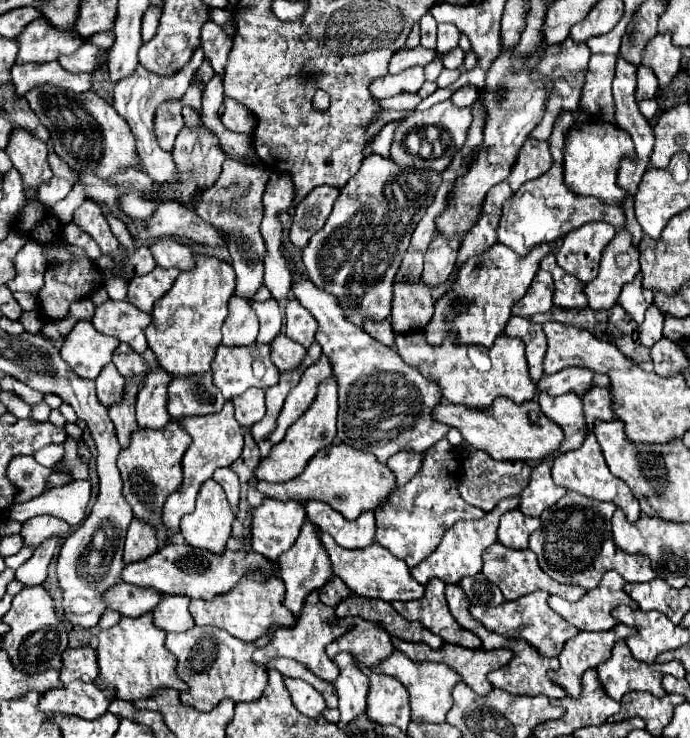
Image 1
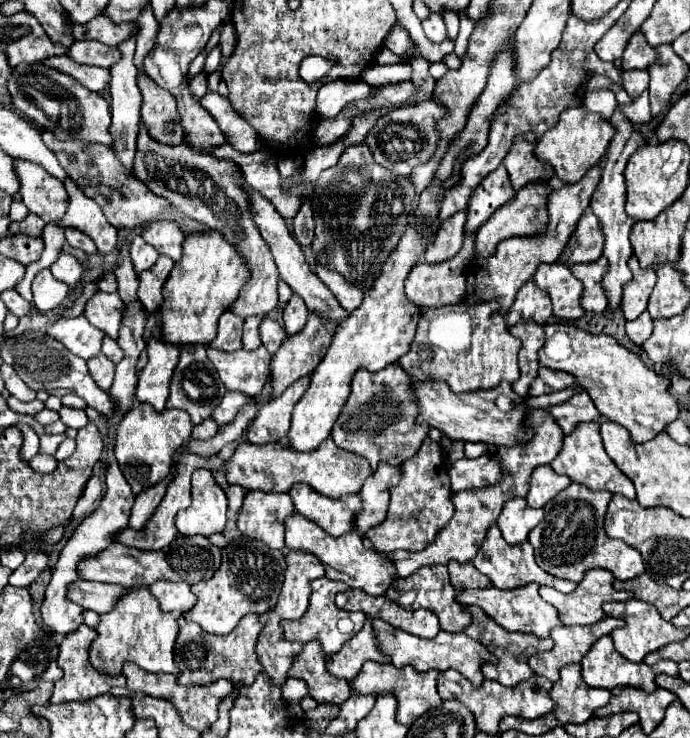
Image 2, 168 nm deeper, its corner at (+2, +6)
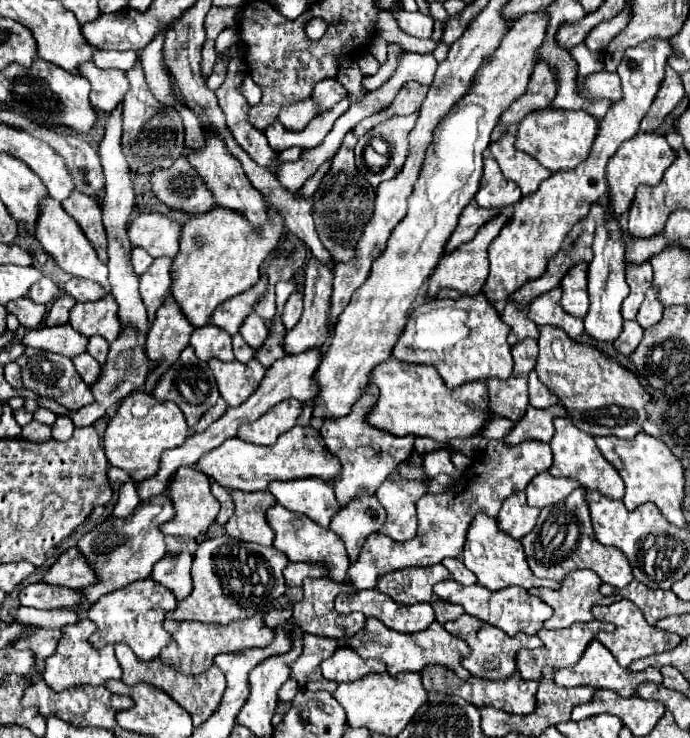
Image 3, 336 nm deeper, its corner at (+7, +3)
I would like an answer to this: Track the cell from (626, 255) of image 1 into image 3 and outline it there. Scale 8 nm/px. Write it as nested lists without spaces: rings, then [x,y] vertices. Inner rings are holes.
[[[574,264],[568,274],[562,280],[562,300],[560,306],[576,318],[584,318],[584,312],[588,312],[588,264]]]

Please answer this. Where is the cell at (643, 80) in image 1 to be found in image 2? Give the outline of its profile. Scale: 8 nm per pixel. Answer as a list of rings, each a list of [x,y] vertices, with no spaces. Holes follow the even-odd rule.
[[[645,69],[623,71],[623,87],[631,99],[637,99],[649,87],[649,73]]]

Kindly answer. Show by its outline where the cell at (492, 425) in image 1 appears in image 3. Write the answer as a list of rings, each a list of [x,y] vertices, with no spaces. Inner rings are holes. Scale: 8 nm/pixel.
[[[394,356],[370,372],[366,390],[376,390],[378,398],[364,422],[394,436],[412,434],[448,442],[452,438],[470,438],[478,434],[488,420],[488,390],[484,382],[474,380],[450,390],[436,368],[426,364],[406,364]]]

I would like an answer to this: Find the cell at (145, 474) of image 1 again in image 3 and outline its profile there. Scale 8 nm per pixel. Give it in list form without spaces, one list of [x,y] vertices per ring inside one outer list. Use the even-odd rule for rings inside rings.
[[[132,392],[128,394],[112,420],[108,422],[108,428],[102,438],[102,448],[106,452],[106,458],[110,466],[126,470],[134,482],[142,482],[146,478],[152,478],[158,470],[160,456],[168,448],[178,448],[188,438],[188,424],[184,420],[184,414],[180,408],[170,400],[156,400],[152,394],[146,392]]]

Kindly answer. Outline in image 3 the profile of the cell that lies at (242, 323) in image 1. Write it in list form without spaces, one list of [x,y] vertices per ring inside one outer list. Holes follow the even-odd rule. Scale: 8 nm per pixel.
[[[212,324],[196,328],[190,338],[190,346],[194,348],[196,356],[204,362],[212,358],[218,358],[224,362],[234,360],[232,336],[228,336],[228,332],[220,332],[220,328],[212,328]]]

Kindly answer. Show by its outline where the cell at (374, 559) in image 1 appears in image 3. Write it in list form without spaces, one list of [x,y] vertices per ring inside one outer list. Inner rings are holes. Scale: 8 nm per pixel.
[[[274,504],[266,512],[266,522],[274,530],[274,546],[276,546],[276,550],[280,550],[282,554],[286,554],[290,562],[328,564],[328,568],[332,572],[332,576],[330,576],[332,580],[336,580],[336,582],[348,582],[346,570],[348,570],[350,564],[348,564],[348,556],[344,552],[344,542],[330,528],[324,528],[324,526],[316,524],[308,516],[290,512],[284,506],[280,506],[280,504]]]

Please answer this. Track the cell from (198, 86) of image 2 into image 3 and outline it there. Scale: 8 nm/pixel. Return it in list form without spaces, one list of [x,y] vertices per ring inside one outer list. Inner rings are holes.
[[[206,40],[204,42],[204,50],[202,50],[202,68],[204,68],[204,78],[210,76],[212,68],[216,62],[216,50],[214,50],[214,40]]]

